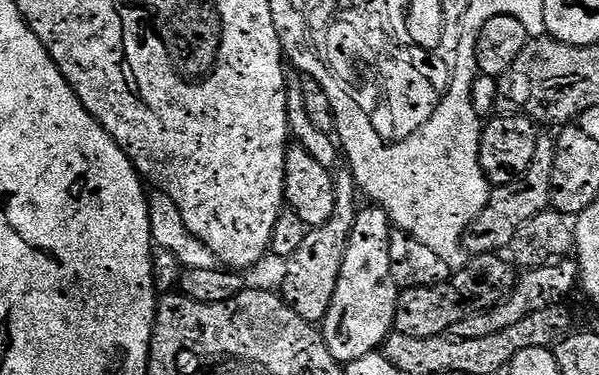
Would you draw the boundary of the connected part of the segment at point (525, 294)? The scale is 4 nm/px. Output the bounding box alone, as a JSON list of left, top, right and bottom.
[452,257,579,338]

